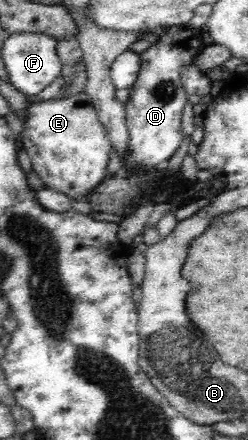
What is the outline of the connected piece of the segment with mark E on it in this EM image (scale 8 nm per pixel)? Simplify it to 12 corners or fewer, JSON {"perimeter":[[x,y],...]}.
{"perimeter":[[85,92],[31,103],[22,146],[78,205],[112,144]]}

